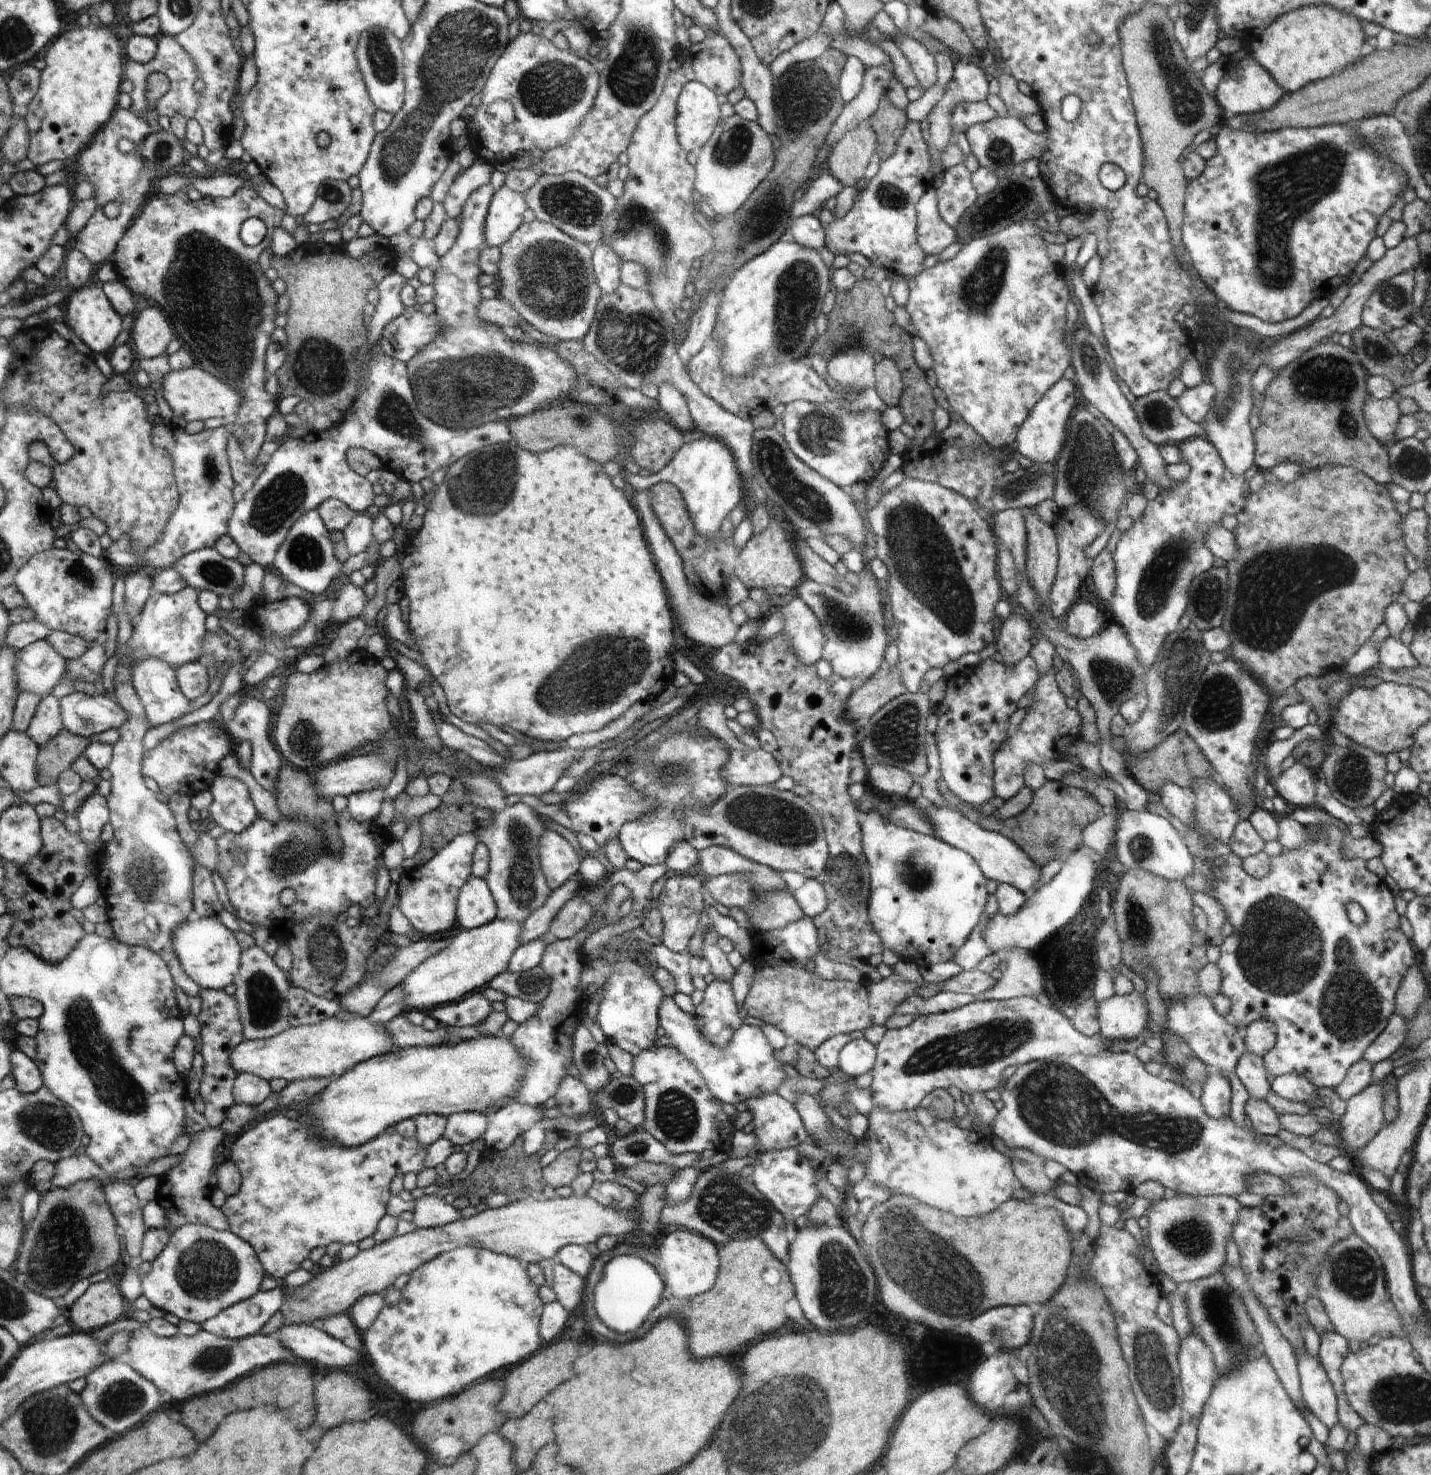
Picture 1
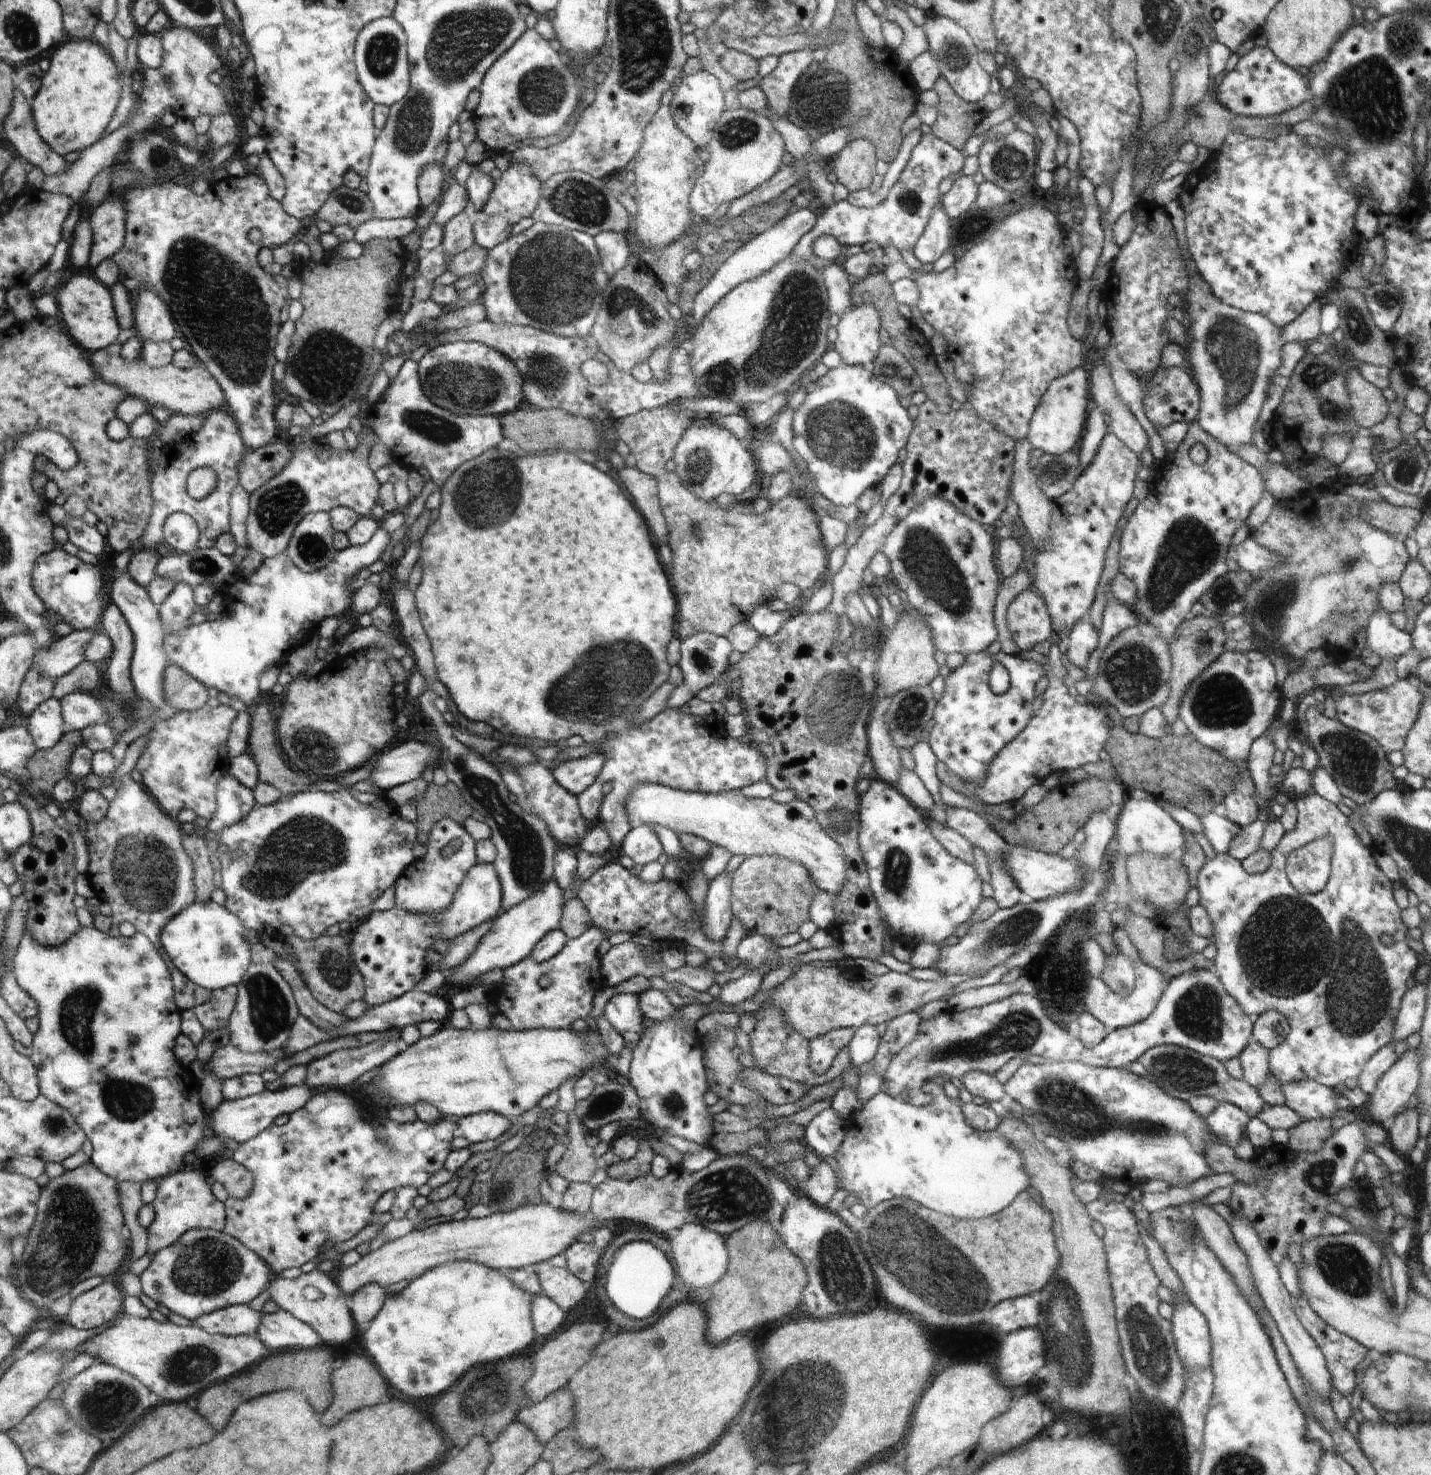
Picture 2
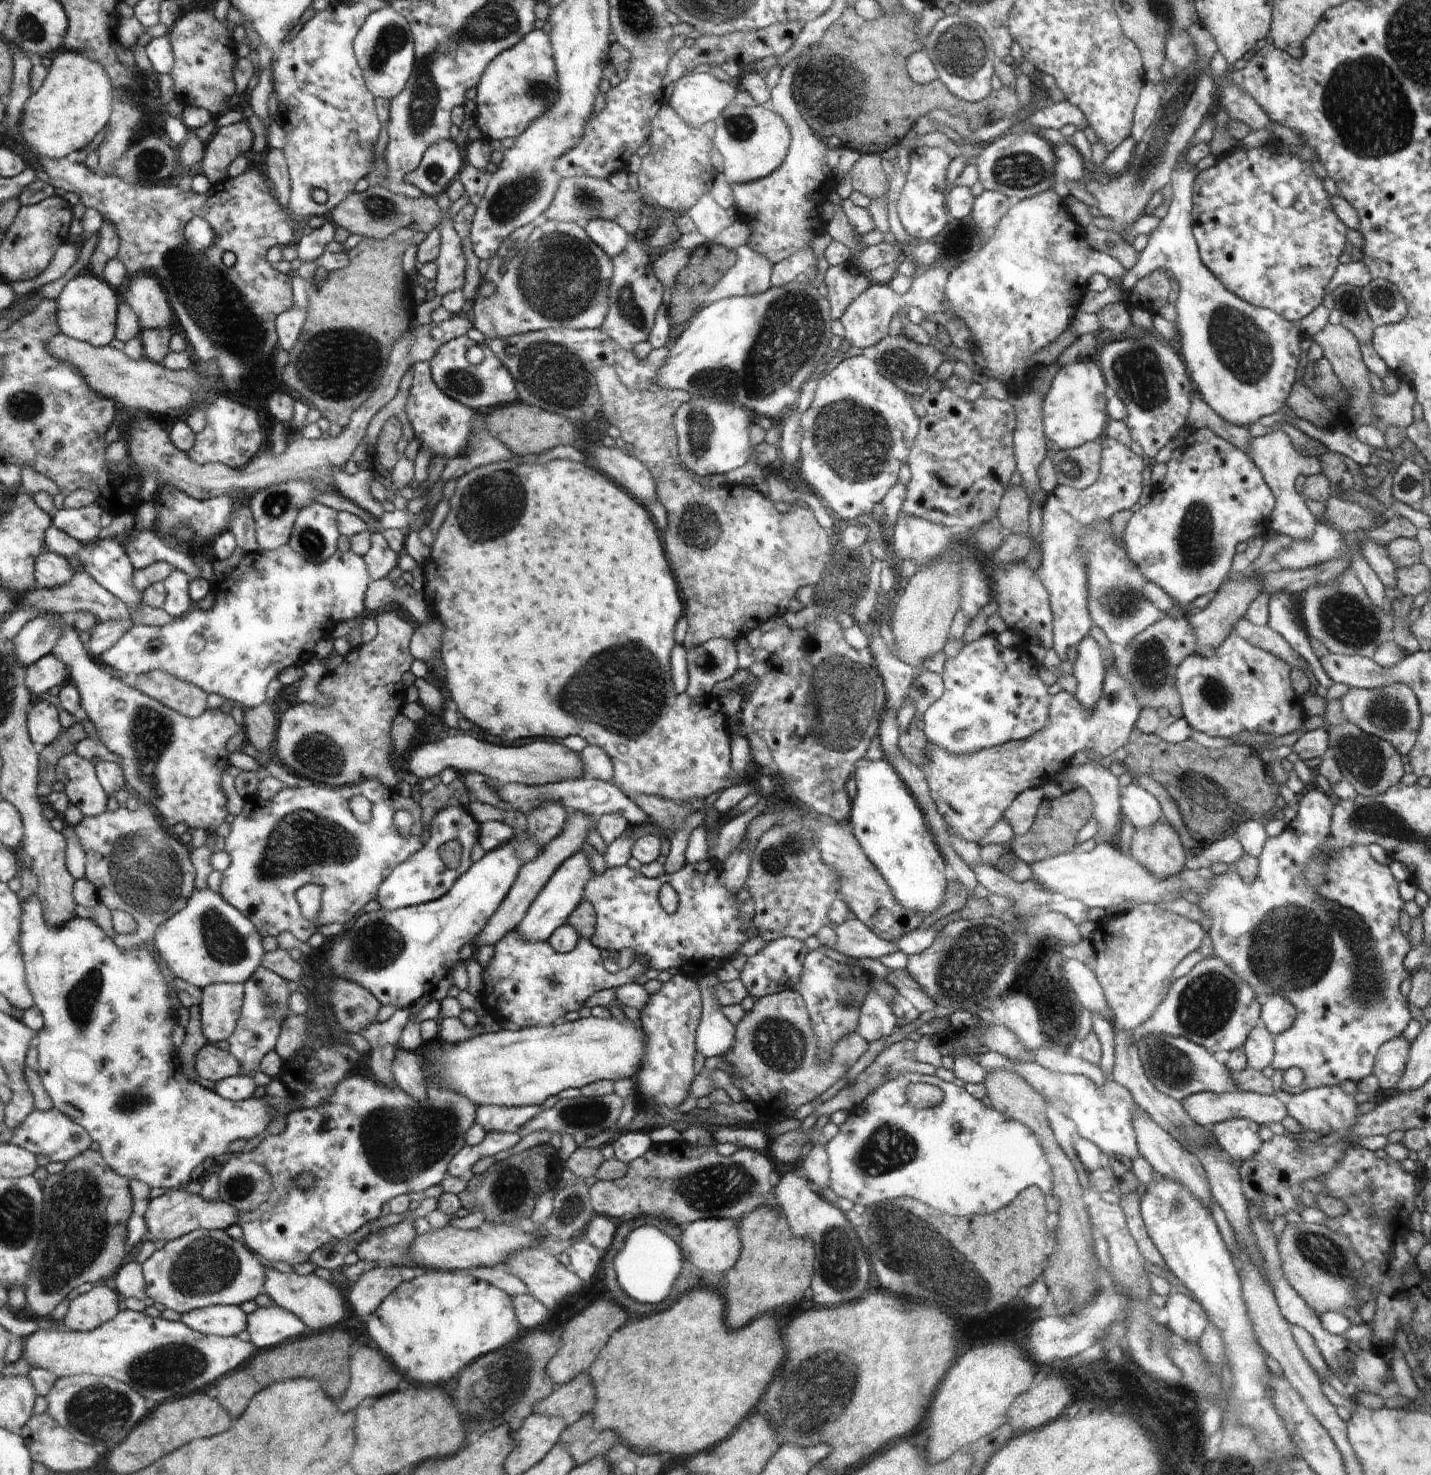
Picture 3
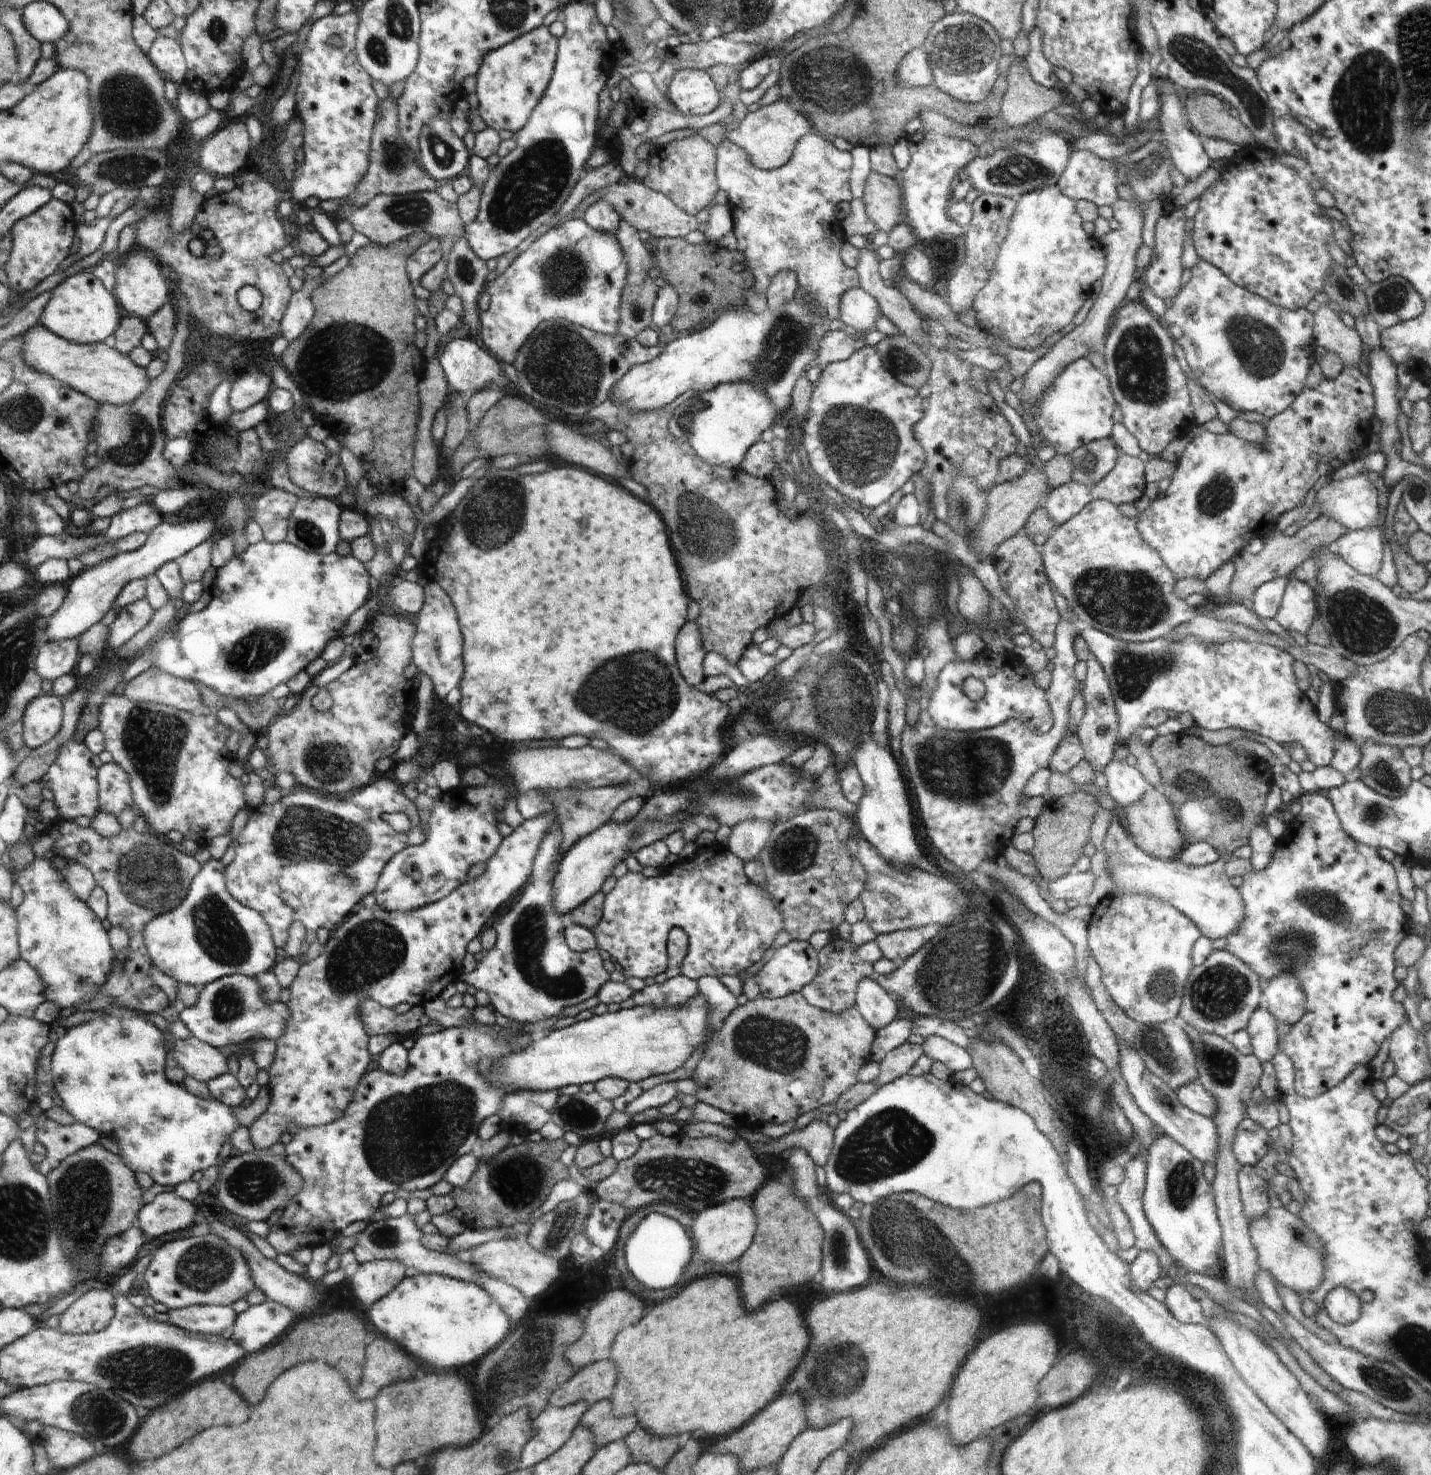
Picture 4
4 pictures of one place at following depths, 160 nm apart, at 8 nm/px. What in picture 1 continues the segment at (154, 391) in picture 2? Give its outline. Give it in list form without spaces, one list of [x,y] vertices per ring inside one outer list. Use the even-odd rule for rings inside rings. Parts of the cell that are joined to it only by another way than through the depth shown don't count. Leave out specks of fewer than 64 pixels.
[[[197,363],[187,369],[171,370],[166,373],[161,386],[161,394],[164,395],[164,400],[173,413],[188,423],[214,417],[226,418],[226,416],[238,414],[239,406],[242,404],[241,396],[234,387],[224,382],[223,378],[218,378],[209,371],[205,371]]]

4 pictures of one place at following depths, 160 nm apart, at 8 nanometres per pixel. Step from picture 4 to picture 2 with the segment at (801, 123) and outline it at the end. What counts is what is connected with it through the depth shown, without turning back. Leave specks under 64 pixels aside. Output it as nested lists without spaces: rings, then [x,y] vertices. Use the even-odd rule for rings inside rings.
[[[748,107],[725,110],[715,126],[714,136],[707,146],[710,160],[705,162],[703,173],[690,196],[690,205],[701,220],[716,219],[720,206],[758,189],[775,176],[784,156],[784,138],[763,112]]]

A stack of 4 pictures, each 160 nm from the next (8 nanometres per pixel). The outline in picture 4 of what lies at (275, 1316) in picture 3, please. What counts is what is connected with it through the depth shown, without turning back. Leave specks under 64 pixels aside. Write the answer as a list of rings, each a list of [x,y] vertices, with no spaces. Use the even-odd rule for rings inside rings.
[[[274,1301],[249,1306],[235,1320],[231,1340],[254,1353],[276,1342],[298,1319],[292,1310]]]

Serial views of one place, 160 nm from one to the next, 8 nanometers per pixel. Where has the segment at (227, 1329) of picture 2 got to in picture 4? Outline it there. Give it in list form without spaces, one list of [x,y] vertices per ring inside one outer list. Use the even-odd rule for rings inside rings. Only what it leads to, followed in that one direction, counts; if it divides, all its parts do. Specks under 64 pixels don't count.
[[[192,1305],[167,1312],[169,1324],[187,1332],[219,1335],[235,1324],[236,1312],[226,1305]]]

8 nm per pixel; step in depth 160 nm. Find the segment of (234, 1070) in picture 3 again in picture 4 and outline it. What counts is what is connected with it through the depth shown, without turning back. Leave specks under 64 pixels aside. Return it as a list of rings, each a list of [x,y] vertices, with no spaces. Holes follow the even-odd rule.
[[[170,1036],[166,1038],[166,1046],[187,1077],[206,1083],[228,1073],[228,1060],[223,1052],[193,1036],[186,1040]]]

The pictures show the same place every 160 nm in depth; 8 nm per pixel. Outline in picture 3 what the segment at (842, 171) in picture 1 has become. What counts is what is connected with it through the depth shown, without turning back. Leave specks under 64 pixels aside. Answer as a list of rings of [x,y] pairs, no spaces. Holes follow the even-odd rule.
[[[864,153],[848,173],[853,190],[858,190],[870,200],[888,196],[889,180],[880,165],[882,156]]]

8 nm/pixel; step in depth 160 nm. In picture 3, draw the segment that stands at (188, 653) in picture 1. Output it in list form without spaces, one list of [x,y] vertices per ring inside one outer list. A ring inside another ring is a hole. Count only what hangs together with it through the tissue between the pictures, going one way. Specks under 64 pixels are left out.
[[[172,569],[164,579],[167,593],[163,609],[166,614],[170,614],[169,620],[183,617],[194,608],[195,604],[190,597],[190,582],[190,576],[180,569]]]

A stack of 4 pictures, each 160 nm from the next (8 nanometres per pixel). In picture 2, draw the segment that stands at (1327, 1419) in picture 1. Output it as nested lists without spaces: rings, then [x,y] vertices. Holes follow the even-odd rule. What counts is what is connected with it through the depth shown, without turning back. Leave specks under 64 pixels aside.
[[[1232,1214],[1228,1224],[1241,1251],[1246,1254],[1257,1293],[1264,1304],[1264,1308],[1268,1309],[1271,1317],[1275,1320],[1281,1337],[1288,1347],[1290,1356],[1292,1360],[1295,1360],[1294,1364],[1297,1366],[1300,1376],[1303,1380],[1306,1379],[1309,1385],[1317,1390],[1317,1393],[1320,1393],[1323,1397],[1330,1400],[1329,1387],[1331,1384],[1331,1376],[1328,1372],[1324,1355],[1314,1342],[1314,1339],[1306,1332],[1302,1324],[1300,1324],[1293,1309],[1293,1300],[1290,1297],[1290,1293],[1280,1280],[1277,1264],[1268,1254],[1267,1248],[1262,1246],[1258,1233],[1246,1219],[1234,1217],[1234,1214]]]

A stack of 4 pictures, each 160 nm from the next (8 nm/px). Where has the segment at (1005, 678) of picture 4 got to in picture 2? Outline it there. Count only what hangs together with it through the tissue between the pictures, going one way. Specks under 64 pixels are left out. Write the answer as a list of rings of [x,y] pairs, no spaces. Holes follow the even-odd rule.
[[[987,649],[969,654],[962,666],[957,667],[947,678],[945,678],[945,688],[942,696],[937,701],[933,710],[934,727],[932,728],[928,744],[934,751],[938,761],[942,761],[948,770],[957,774],[965,783],[979,783],[987,776],[987,770],[991,762],[998,756],[1000,749],[1014,741],[1023,732],[1027,724],[1035,716],[1034,710],[1034,687],[1039,678],[1044,676],[1044,668],[1034,661],[1022,658],[1020,655],[1009,655],[1004,651],[990,655]],[[994,661],[1000,662],[1010,676],[1010,687],[1007,691],[995,692],[988,685],[988,675]]]

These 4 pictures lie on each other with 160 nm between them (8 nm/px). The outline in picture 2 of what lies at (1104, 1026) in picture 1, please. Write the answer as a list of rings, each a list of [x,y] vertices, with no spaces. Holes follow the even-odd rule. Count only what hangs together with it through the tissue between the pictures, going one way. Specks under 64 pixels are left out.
[[[1118,927],[1113,934],[1113,941],[1117,945],[1118,951],[1134,962],[1134,967],[1137,970],[1137,979],[1134,990],[1127,997],[1121,997],[1113,990],[1110,990],[1101,978],[1090,976],[1085,996],[1086,1012],[1104,1024],[1108,1028],[1108,1033],[1112,1032],[1112,1030],[1136,1024],[1144,1020],[1149,1014],[1152,1014],[1156,1003],[1160,1000],[1162,993],[1171,981],[1171,976],[1168,973],[1139,962],[1140,954],[1138,954],[1137,948],[1132,944],[1125,930]]]

